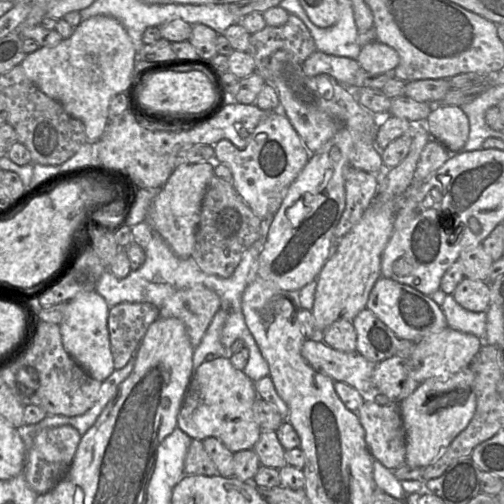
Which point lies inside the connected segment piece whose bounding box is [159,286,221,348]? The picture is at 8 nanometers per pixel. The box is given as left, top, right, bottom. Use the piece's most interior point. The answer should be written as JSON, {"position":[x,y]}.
{"position":[196,306]}

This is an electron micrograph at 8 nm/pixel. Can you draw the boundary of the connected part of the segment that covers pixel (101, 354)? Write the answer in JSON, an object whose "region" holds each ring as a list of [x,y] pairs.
{"region":[[[96,291],[81,292],[67,302],[59,325],[65,350],[91,377],[100,382],[115,371],[108,330],[110,308]]]}

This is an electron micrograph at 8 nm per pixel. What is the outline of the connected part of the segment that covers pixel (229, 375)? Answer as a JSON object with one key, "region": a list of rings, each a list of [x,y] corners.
{"region":[[[215,358],[203,362],[193,374],[178,414],[177,427],[192,439],[203,441],[208,437],[220,440],[232,453],[253,449],[262,432],[253,414],[253,403],[258,397],[254,381],[243,370],[236,369],[228,358]]]}

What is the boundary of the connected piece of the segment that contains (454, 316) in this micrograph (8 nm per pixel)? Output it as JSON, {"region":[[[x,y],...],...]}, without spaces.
{"region":[[[447,294],[440,306],[448,327],[470,333],[484,340],[486,332],[486,312],[472,312],[459,305],[452,294]]]}

